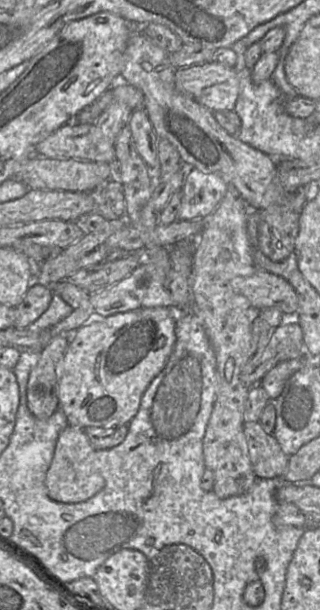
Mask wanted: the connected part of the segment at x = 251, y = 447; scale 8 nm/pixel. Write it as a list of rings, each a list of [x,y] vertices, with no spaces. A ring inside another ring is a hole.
[[[258,421],[244,424],[249,457],[257,478],[281,477],[288,467],[289,455],[284,453],[281,445],[273,434],[267,433]]]

